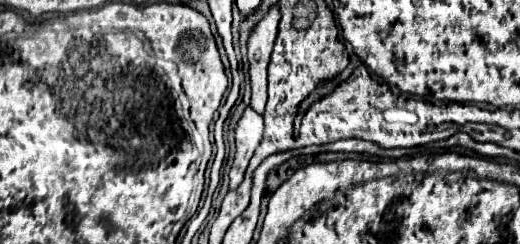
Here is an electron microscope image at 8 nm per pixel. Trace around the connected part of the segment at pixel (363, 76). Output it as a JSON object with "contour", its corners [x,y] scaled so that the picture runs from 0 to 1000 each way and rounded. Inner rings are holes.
{"contour":[[[690,270],[633,393],[613,402],[590,443],[571,566],[583,598],[629,590],[660,566],[694,566],[740,607],[810,598],[810,574],[813,590],[825,582],[825,418],[760,393],[740,336],[721,328],[698,270]],[[763,443],[775,443],[781,467],[763,467]]]}

